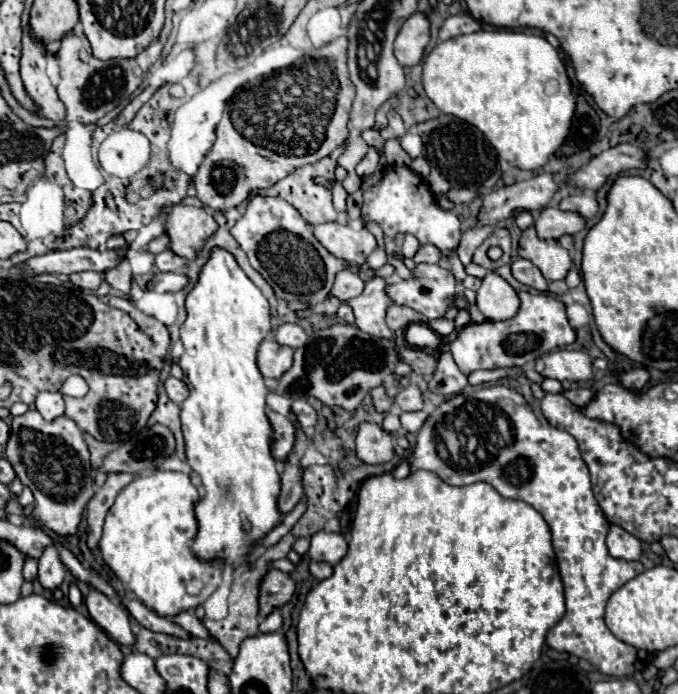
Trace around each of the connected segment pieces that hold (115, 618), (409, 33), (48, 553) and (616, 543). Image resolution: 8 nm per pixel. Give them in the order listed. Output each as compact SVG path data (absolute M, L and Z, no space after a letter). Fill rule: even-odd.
M90 590L86 598L86 608L90 612L90 618L118 644L122 646L134 646L136 636L130 630L128 612L124 606L96 590Z
M412 14L398 32L394 42L394 56L402 66L414 66L422 60L424 48L430 40L430 22L424 14Z
M54 546L46 548L44 554L38 560L38 580L40 580L40 584L48 590L54 590L62 584L64 574L66 574L66 568L64 568L60 556L58 556L58 550Z
M610 526L606 546L608 546L610 556L620 558L620 560L638 560L640 554L642 554L640 540L632 534L628 534L620 526Z

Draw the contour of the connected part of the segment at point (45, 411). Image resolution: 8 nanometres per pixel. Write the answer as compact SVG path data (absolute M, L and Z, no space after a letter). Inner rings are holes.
M40 392L34 404L36 410L44 416L44 420L54 420L64 414L64 400L60 392Z

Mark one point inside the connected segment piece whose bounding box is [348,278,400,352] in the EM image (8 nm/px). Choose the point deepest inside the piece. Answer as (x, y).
(369, 308)

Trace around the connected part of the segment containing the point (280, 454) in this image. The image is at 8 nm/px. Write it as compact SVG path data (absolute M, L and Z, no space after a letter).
M268 410L268 420L272 424L272 456L276 460L286 462L288 454L294 450L296 446L296 426L282 414L270 412Z

